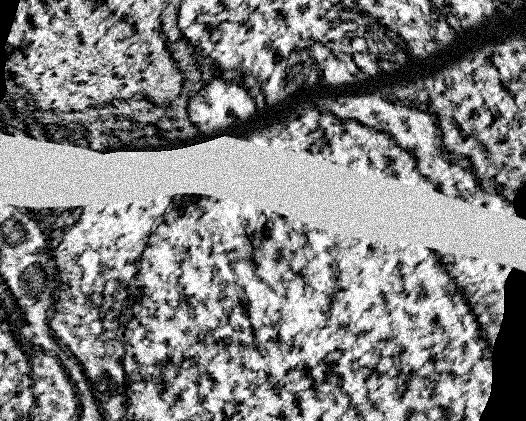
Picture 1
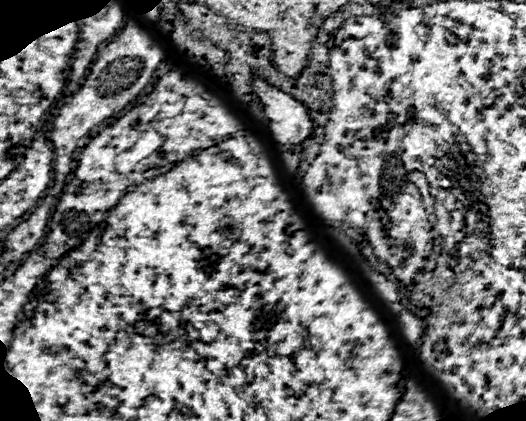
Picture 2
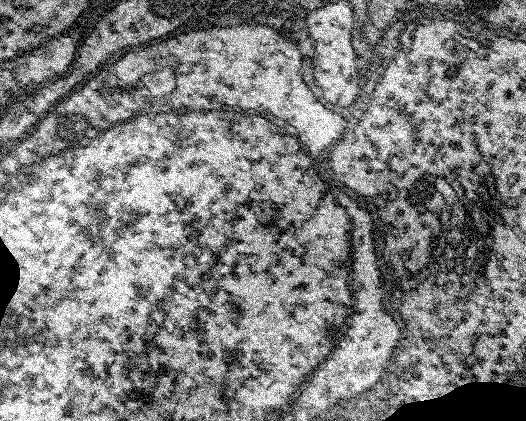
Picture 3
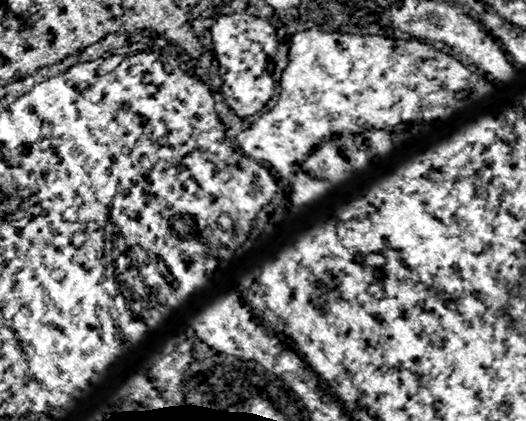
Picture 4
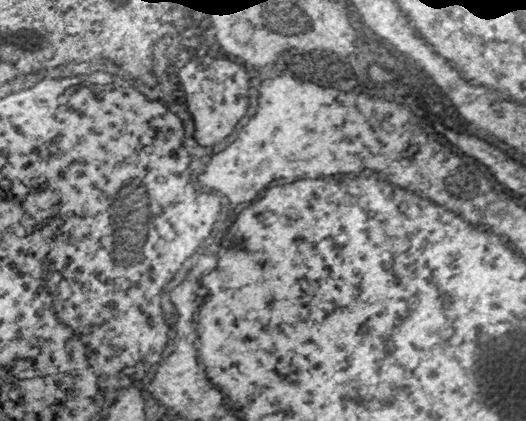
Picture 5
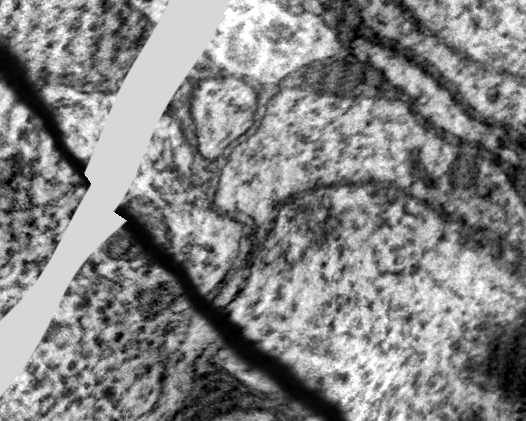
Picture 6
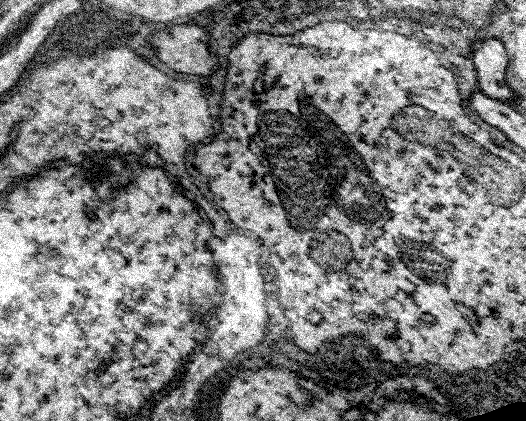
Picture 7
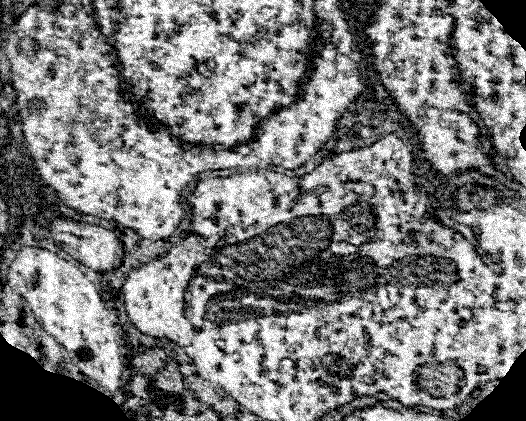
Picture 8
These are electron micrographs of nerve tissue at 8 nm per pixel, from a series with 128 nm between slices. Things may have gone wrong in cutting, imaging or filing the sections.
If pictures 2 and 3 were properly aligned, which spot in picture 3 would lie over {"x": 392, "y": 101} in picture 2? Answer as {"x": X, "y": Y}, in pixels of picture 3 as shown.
{"x": 448, "y": 114}

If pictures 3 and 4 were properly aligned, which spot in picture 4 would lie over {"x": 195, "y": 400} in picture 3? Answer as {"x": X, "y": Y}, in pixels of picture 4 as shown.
{"x": 398, "y": 367}

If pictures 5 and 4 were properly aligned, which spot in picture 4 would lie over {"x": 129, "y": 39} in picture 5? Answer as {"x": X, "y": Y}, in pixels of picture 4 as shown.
{"x": 163, "y": 6}

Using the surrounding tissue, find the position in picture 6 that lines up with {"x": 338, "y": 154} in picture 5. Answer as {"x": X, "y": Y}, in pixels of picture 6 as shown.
{"x": 336, "y": 153}

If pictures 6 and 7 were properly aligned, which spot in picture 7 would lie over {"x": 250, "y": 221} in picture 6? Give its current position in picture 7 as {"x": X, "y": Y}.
{"x": 197, "y": 157}

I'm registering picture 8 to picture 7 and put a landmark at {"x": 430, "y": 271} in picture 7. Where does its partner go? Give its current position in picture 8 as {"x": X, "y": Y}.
{"x": 451, "y": 268}

